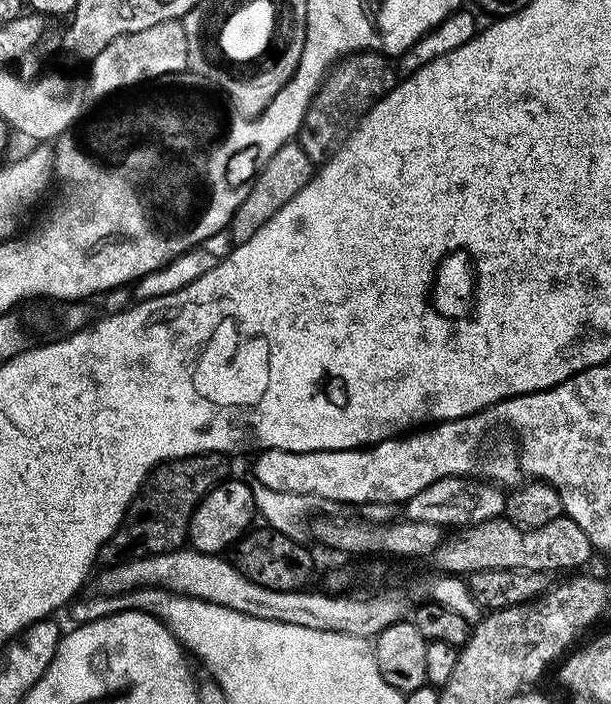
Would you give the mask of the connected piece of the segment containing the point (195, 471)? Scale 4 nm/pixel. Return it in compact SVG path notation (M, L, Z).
M200 452L197 456L179 456L176 460L165 460L155 469L140 495L132 501L124 523L100 547L99 563L109 566L125 558L185 547L194 510L202 502L202 498L210 494L210 490L229 479L228 460L229 457L223 452Z

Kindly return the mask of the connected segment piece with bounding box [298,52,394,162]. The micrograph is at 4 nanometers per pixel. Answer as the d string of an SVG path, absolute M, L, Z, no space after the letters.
M351 52L349 56L343 56L328 69L327 76L320 83L320 88L316 91L316 97L310 102L306 110L304 125L300 127L298 145L315 162L329 160L343 144L348 141L348 136L360 125L360 120L372 109L372 105L387 94L389 88L393 87L394 79L388 73L389 61L378 52Z

